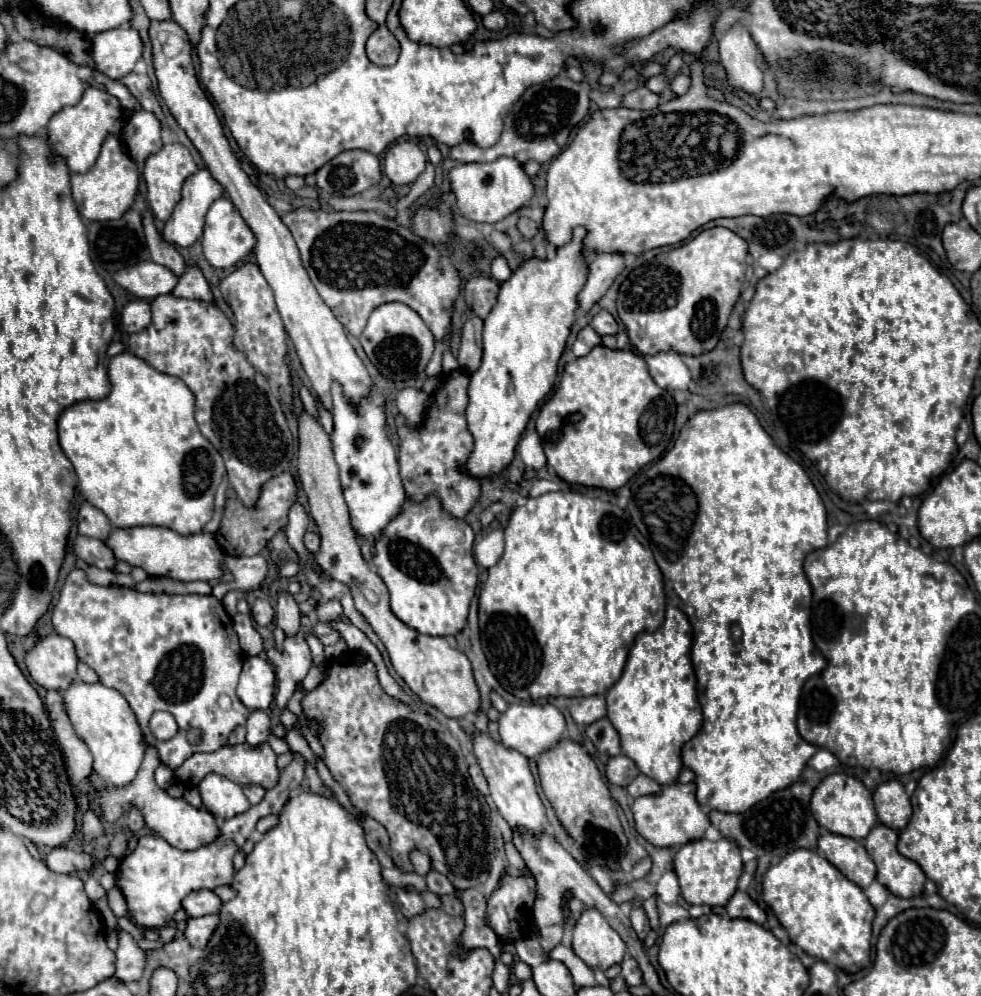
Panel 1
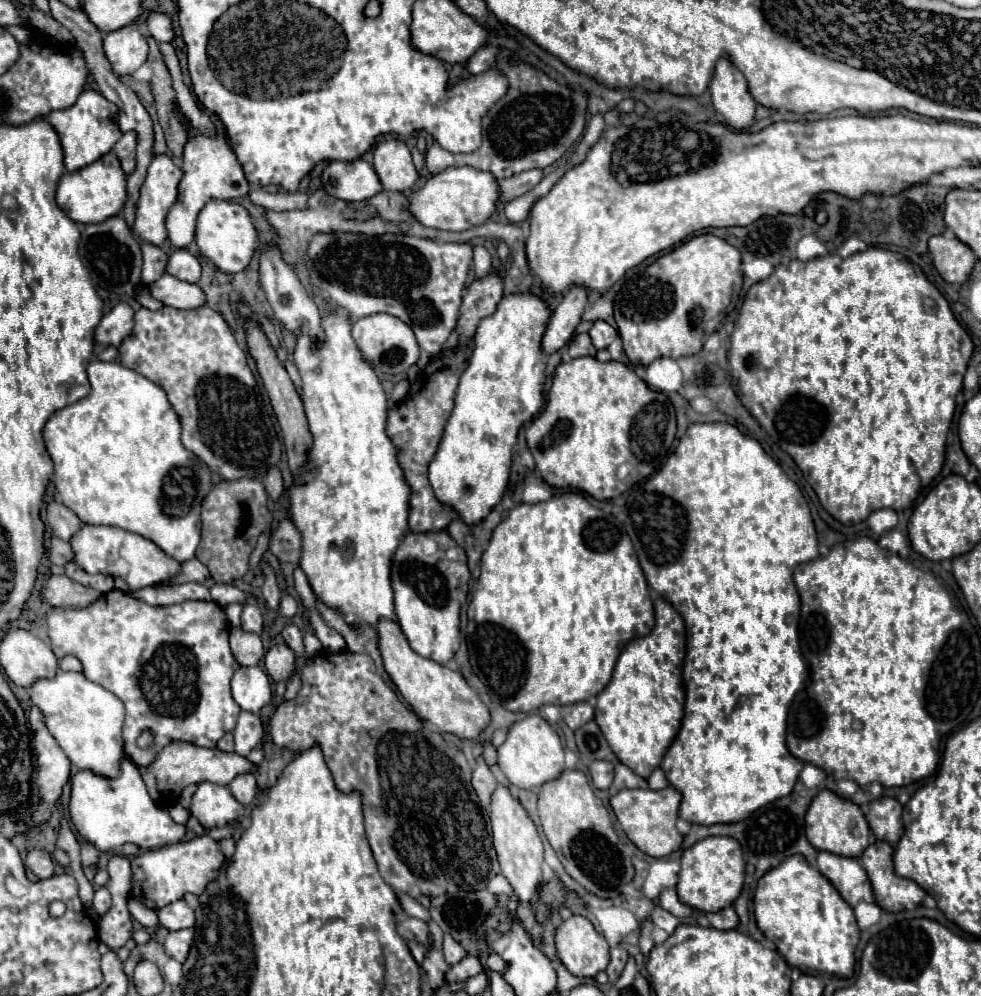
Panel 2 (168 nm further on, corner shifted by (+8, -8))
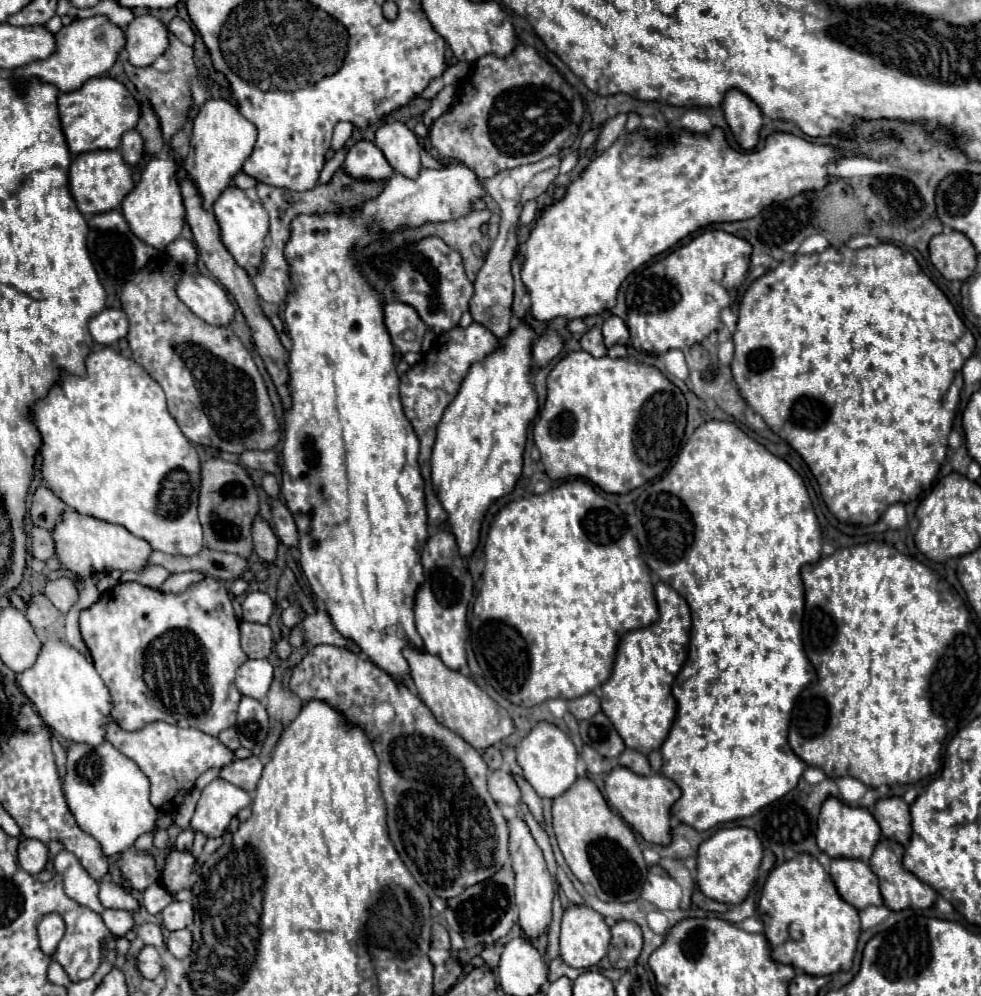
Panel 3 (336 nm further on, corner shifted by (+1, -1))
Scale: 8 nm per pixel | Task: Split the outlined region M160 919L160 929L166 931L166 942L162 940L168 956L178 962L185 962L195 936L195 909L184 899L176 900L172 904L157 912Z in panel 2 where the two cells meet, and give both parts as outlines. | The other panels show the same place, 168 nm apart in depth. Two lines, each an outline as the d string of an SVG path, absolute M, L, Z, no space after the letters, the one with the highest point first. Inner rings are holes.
M184 899L168 904L157 914L160 919L160 929L164 931L182 930L196 925L195 909L192 909Z
M195 927L166 931L165 935L168 936L166 936L166 942L162 940L162 945L168 956L178 962L185 962L194 941Z

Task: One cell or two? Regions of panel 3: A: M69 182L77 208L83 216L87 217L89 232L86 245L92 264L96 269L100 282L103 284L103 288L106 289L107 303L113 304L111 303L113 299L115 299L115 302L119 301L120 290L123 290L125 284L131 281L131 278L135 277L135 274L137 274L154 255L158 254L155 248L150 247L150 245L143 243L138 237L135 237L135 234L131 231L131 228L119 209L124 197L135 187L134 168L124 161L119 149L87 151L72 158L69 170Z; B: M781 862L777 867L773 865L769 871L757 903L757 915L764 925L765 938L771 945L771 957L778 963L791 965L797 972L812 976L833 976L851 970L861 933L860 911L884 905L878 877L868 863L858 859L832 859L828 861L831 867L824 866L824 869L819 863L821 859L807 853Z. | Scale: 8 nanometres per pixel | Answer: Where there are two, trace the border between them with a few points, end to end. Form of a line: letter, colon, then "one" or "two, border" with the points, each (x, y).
A: two, border (118, 209), (114, 208), (97, 212), (87, 217)
B: two, border (827, 867), (830, 879), (838, 894), (859, 912)

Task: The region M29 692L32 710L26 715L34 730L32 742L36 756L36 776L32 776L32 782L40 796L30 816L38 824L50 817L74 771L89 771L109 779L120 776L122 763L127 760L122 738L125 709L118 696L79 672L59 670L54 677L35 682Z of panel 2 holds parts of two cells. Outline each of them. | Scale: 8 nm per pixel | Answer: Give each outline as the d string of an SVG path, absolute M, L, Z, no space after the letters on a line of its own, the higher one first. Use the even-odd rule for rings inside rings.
M59 670L56 676L49 679L40 679L29 688L31 704L40 708L44 714L45 724L58 742L58 745L71 762L74 771L89 771L104 778L115 779L120 776L121 766L127 755L124 751L122 738L125 709L122 700L99 684L90 682L84 673L64 672Z
M32 705L32 710L29 710L27 715L27 722L29 726L32 726L34 730L34 756L36 756L36 776L32 776L32 782L36 784L36 789L38 790L38 796L40 796L40 802L36 806L36 810L30 814L32 816L32 822L34 824L41 823L50 817L51 810L57 801L61 799L63 788L70 781L71 775L74 773L72 765L64 750L60 748L50 730L48 730L45 724L44 714L35 705Z

